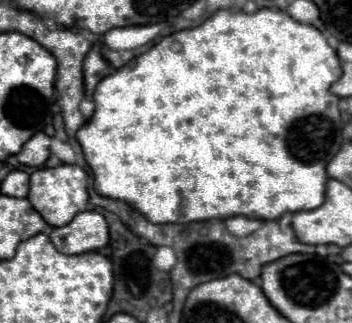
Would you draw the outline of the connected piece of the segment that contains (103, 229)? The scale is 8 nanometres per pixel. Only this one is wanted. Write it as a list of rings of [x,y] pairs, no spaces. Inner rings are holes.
[[[85,210],[79,212],[69,224],[53,228],[49,238],[63,254],[83,254],[107,246],[109,226],[103,214]]]

